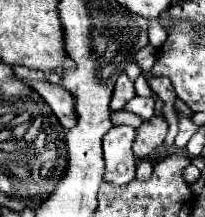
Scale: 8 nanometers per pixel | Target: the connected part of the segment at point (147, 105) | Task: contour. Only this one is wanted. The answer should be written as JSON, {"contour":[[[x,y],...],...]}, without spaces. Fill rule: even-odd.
{"contour":[[[135,97],[123,109],[139,115],[145,121],[145,119],[149,119],[155,113],[155,101],[149,99],[149,97]]]}

